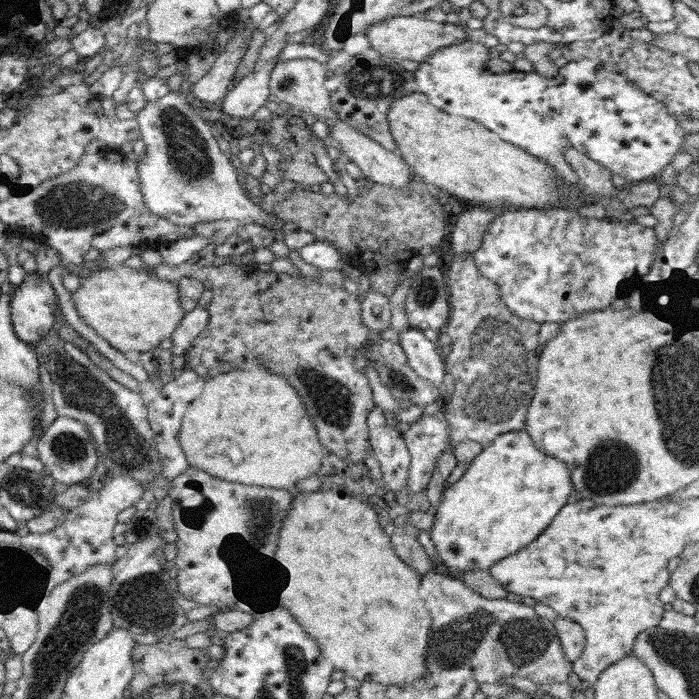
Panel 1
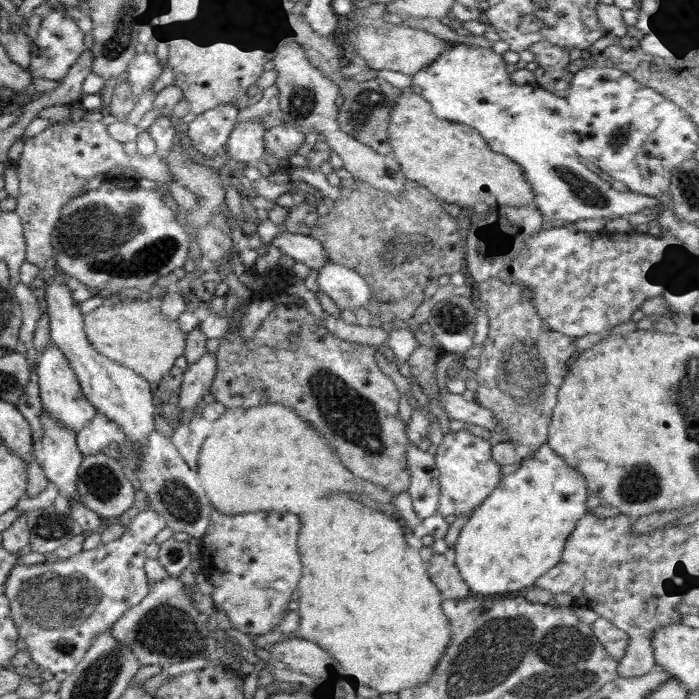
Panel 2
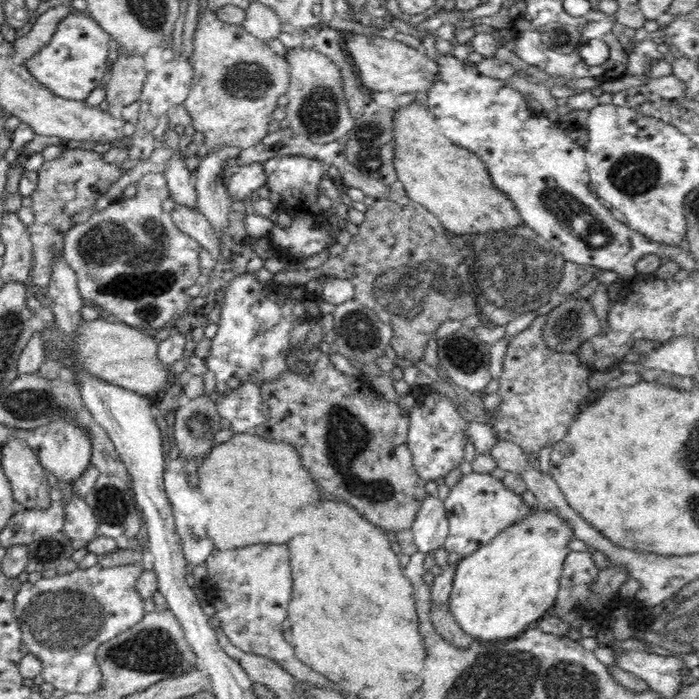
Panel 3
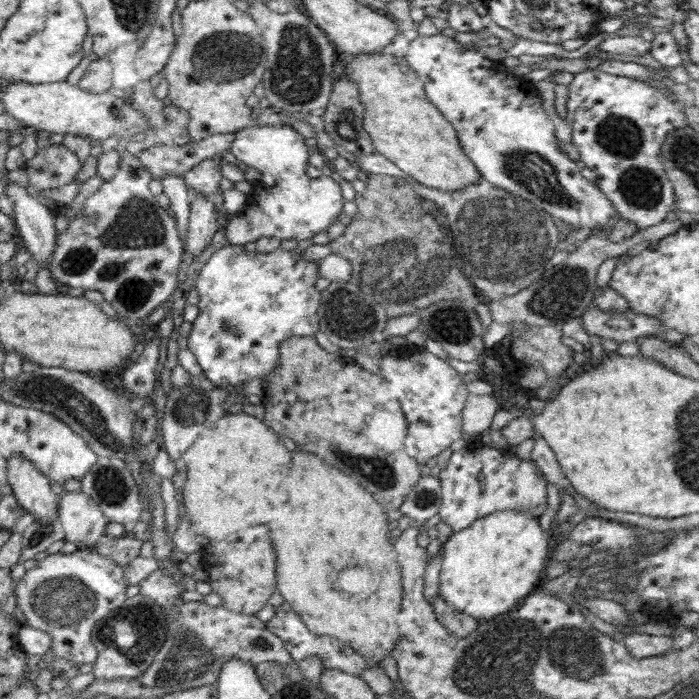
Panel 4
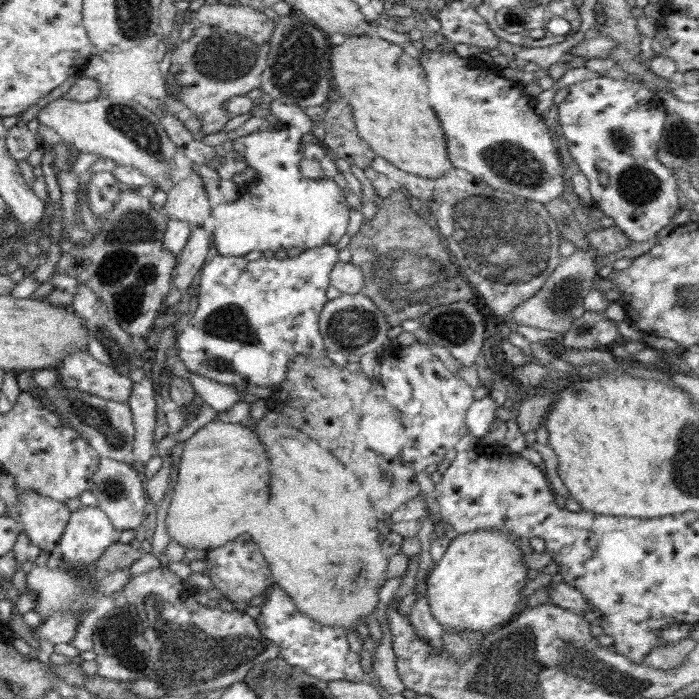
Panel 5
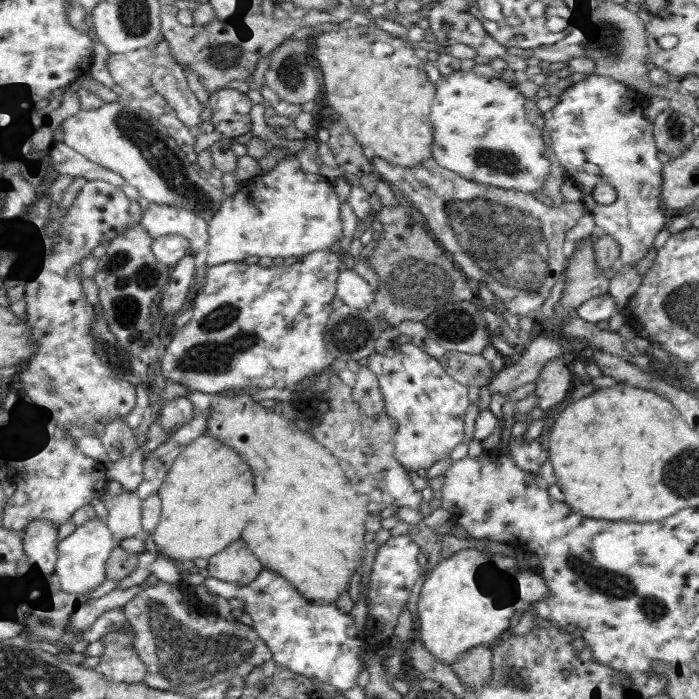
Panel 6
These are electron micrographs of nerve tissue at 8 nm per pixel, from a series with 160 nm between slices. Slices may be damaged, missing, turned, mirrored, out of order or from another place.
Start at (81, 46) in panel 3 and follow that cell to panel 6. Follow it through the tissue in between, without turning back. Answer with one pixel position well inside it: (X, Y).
(23, 47)

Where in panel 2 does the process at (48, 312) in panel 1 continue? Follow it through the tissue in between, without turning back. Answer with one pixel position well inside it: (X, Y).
(60, 392)

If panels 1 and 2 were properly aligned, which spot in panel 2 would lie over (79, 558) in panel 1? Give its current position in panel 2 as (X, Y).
(112, 588)

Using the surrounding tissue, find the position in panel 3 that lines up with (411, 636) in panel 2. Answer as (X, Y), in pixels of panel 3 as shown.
(410, 667)

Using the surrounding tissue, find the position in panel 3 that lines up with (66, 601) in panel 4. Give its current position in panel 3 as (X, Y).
(67, 620)

